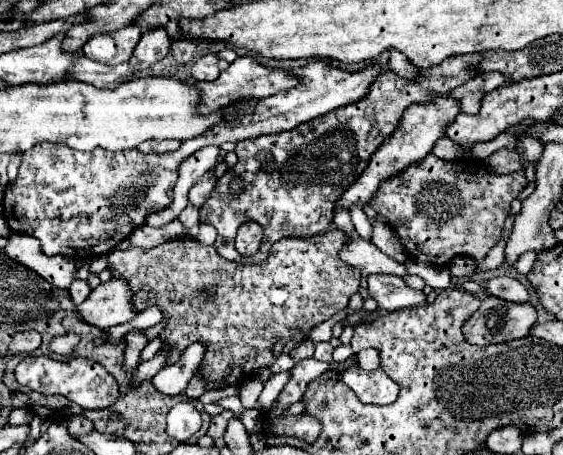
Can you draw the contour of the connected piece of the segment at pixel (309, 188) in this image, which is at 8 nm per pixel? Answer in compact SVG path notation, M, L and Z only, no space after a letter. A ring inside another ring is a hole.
M478 54L452 56L440 68L420 70L422 80L404 80L392 70L382 72L372 82L368 96L358 102L332 110L300 128L236 144L238 164L246 164L246 186L238 194L230 192L228 184L236 176L236 166L232 166L218 180L218 198L208 198L200 208L200 222L212 224L218 232L218 254L238 264L258 264L266 260L270 246L282 238L312 238L326 232L332 224L336 200L358 180L370 156L396 130L404 110L412 104L424 104L430 94L448 94L470 80L478 74L478 62ZM246 222L256 222L264 228L262 246L250 258L244 258L234 248L236 232Z

